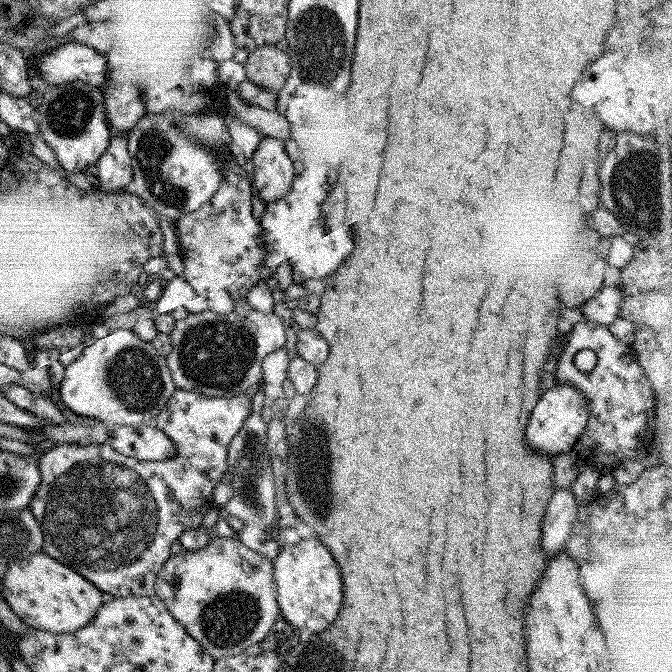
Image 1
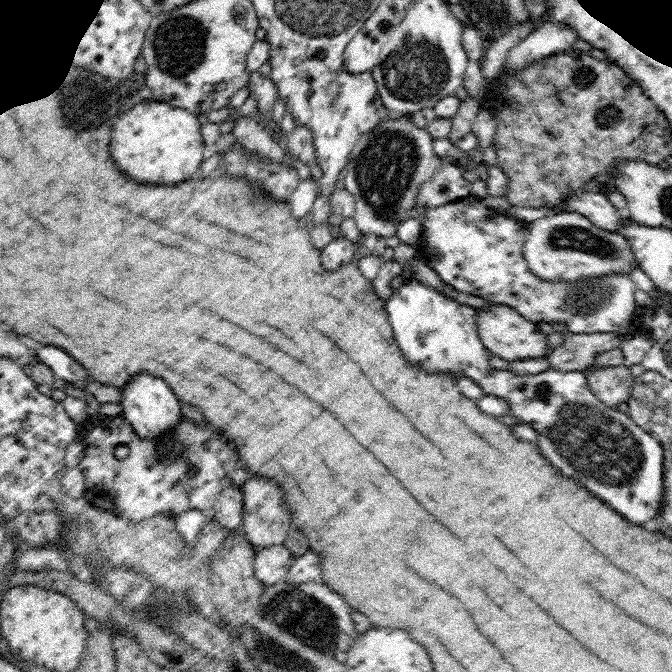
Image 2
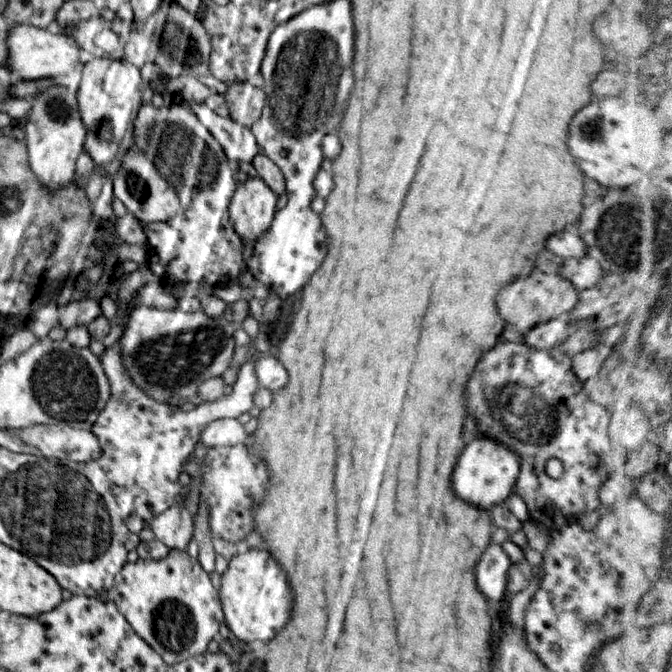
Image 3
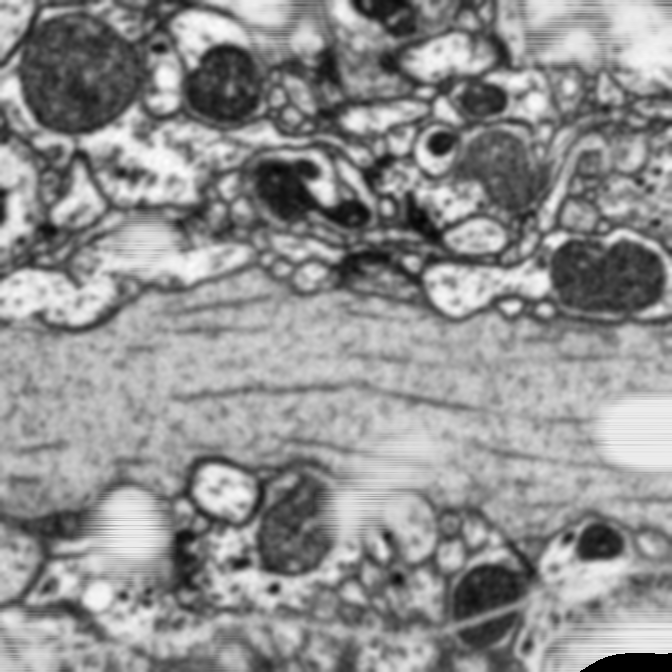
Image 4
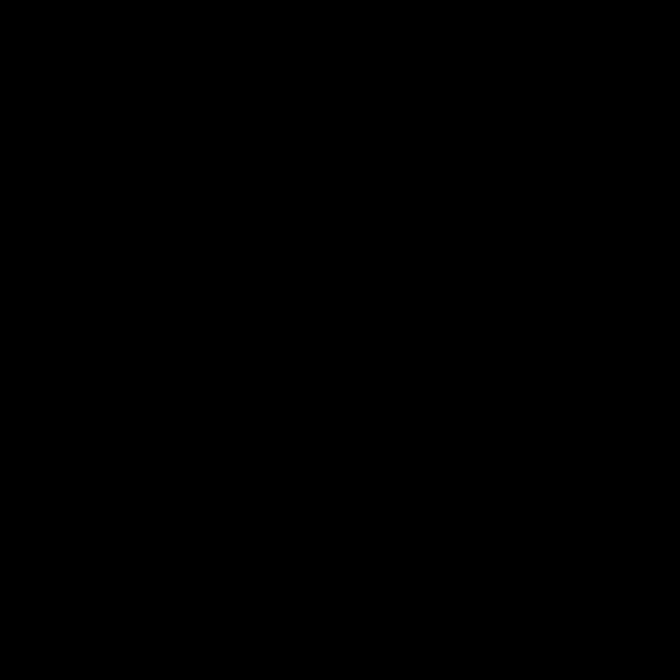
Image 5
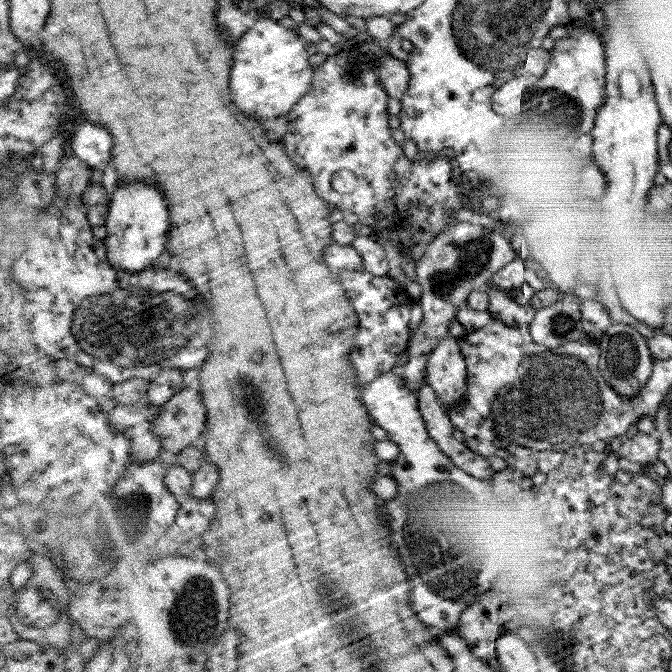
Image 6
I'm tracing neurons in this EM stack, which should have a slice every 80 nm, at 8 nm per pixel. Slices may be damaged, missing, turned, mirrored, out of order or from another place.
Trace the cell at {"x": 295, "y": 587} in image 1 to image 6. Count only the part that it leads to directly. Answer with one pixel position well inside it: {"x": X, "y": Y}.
{"x": 271, "y": 71}

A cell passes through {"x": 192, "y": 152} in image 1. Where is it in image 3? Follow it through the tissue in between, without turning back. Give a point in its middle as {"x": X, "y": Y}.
{"x": 144, "y": 189}

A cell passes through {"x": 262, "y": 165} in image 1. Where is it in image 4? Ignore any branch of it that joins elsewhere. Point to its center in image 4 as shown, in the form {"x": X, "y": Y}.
{"x": 476, "y": 236}

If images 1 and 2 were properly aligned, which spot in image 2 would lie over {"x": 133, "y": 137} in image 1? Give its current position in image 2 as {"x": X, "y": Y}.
{"x": 634, "y": 247}

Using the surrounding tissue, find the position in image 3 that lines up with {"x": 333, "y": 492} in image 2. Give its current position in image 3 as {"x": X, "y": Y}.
{"x": 478, "y": 248}

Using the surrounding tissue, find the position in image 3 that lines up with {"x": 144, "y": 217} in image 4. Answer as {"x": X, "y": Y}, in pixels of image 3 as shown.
{"x": 192, "y": 476}

